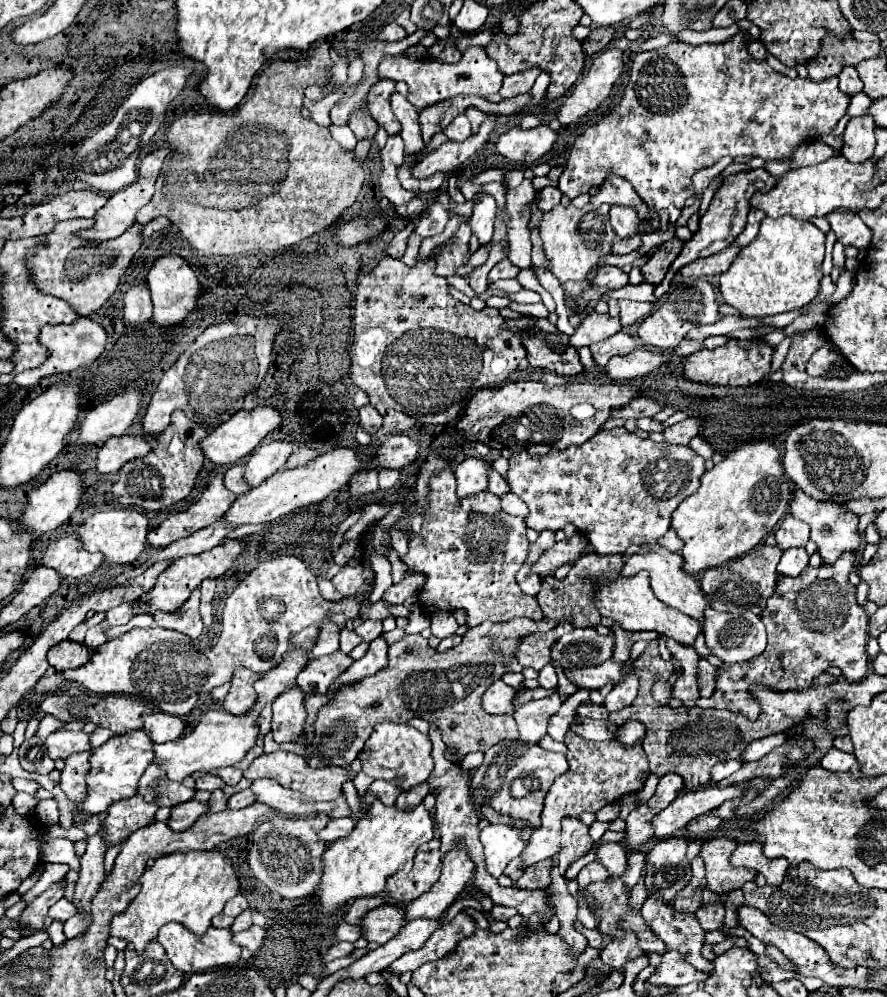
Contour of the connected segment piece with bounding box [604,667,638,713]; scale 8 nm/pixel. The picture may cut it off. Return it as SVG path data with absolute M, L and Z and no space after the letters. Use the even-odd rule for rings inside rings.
M630 667L630 671L628 671L628 669L624 671L624 679L626 679L626 683L622 683L620 687L616 685L616 687L606 695L606 699L604 699L604 707L608 709L608 713L620 711L622 707L632 705L632 701L636 699L638 679L636 679L636 673L634 673L632 667Z

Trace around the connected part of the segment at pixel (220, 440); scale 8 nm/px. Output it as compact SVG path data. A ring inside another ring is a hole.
M256 407L252 411L238 411L234 413L226 423L218 425L210 435L206 435L204 439L200 439L200 447L202 453L206 455L206 459L210 459L216 465L232 465L236 461L240 461L242 457L250 455L254 451L254 447L276 427L280 425L280 413L272 407Z

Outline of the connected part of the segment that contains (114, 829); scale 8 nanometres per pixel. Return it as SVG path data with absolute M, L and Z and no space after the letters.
M134 795L130 799L120 799L120 803L112 803L104 819L106 849L122 845L134 831L152 825L156 811L158 805L144 801L142 795Z

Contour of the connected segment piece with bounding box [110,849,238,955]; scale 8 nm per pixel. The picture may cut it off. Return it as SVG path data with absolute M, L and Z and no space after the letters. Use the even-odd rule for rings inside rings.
M214 849L214 851L188 851L184 853L170 853L164 855L160 859L154 861L152 867L148 867L142 877L138 879L140 883L140 893L138 897L128 905L128 909L124 913L118 913L112 917L112 935L114 937L122 937L126 941L130 941L134 945L134 949L142 955L146 945L150 941L154 941L158 937L158 931L162 925L176 921L182 923L186 929L190 929L194 935L204 935L206 929L212 925L212 917L222 913L224 905L238 895L238 879L234 873L232 863L224 857L222 851Z

